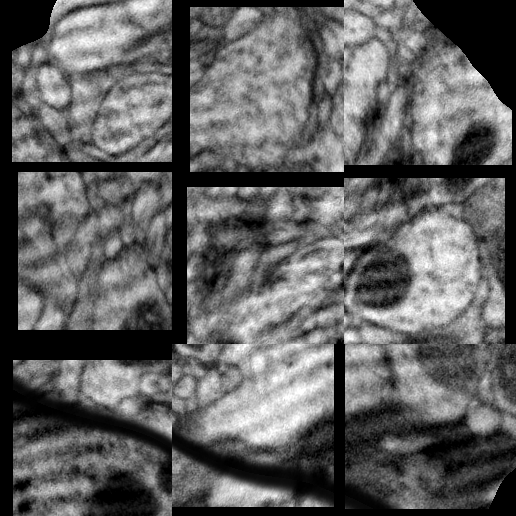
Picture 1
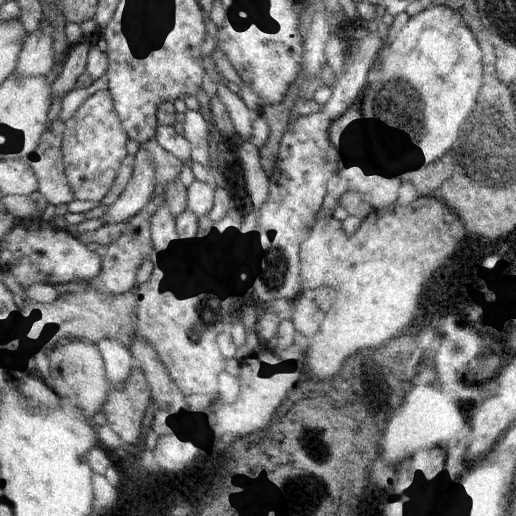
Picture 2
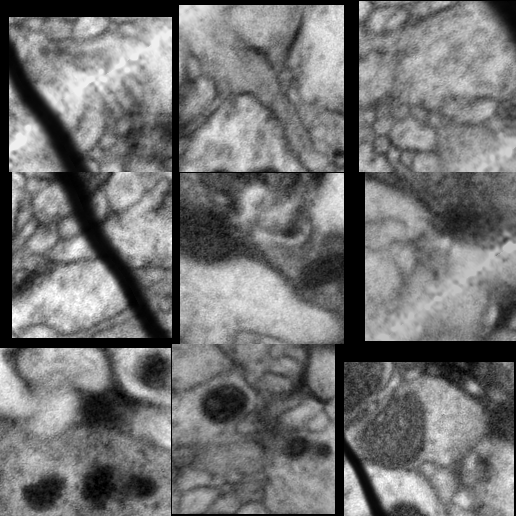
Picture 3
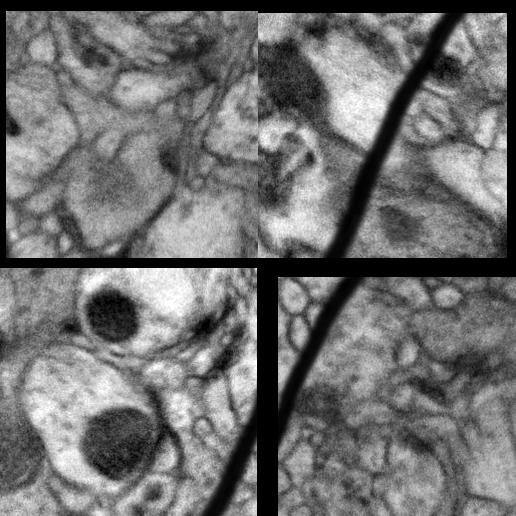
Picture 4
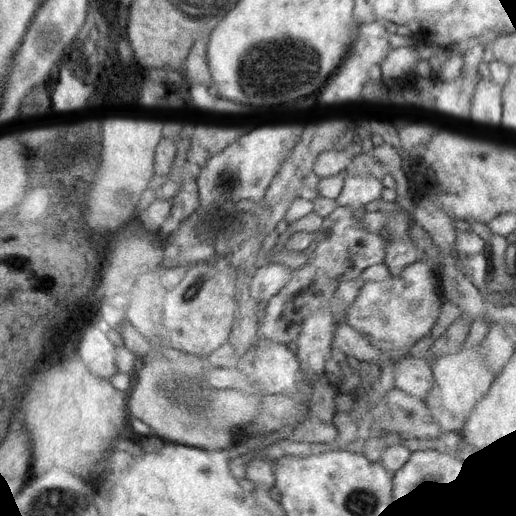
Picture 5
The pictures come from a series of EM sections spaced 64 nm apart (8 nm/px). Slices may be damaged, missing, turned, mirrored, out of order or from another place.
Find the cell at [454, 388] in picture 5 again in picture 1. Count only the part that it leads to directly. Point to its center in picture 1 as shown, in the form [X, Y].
[88, 41]

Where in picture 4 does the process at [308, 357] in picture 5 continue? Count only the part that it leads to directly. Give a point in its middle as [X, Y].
[124, 37]

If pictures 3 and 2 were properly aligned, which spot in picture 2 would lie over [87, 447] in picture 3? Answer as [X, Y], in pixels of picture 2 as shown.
[342, 491]

